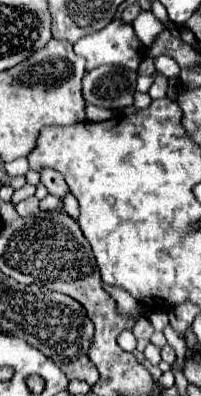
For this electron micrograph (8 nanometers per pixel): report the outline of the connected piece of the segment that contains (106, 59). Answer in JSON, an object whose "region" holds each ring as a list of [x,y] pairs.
{"region":[[[113,20],[103,30],[81,38],[73,50],[87,60],[87,70],[103,64],[137,70],[147,56],[147,48],[139,42],[133,26],[121,20]]]}

